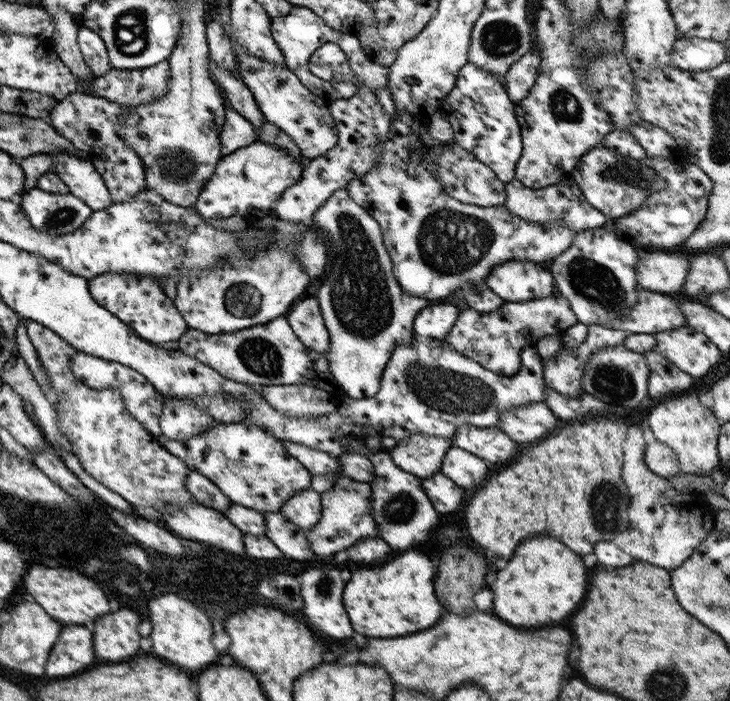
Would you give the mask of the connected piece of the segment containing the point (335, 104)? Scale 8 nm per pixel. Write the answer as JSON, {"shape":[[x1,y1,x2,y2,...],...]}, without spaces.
{"shape":[[364,86,354,96,328,102,328,111,336,128,336,143,321,156,309,160,293,186,281,193,273,206,273,213,282,221,310,223,313,211,330,197,332,192,344,188,353,178,359,178,377,166,380,142,386,139,390,120,396,109,388,88,369,93]]}

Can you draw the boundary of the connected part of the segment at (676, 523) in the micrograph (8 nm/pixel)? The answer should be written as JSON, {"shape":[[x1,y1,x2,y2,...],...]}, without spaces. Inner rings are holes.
{"shape":[[629,424,625,427,620,475,629,493,629,526,611,542,635,560,674,570,714,530,714,511,708,509,704,495,674,490,666,479,647,468,644,463,646,444,643,438,643,430,639,426]]}

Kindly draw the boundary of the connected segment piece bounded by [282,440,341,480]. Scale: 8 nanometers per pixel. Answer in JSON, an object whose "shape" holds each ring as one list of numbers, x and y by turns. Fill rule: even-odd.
{"shape":[[282,440,283,448,298,460,312,475,331,473,334,480,341,476,340,468,335,457,325,452,288,440]]}

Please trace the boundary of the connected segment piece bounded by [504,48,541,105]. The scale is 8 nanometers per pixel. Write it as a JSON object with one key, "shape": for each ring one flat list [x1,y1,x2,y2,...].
{"shape":[[531,49,531,54,521,56,512,66,509,66,504,78,504,92,511,103,517,105,526,95,535,82,537,68,539,68,539,53]]}

